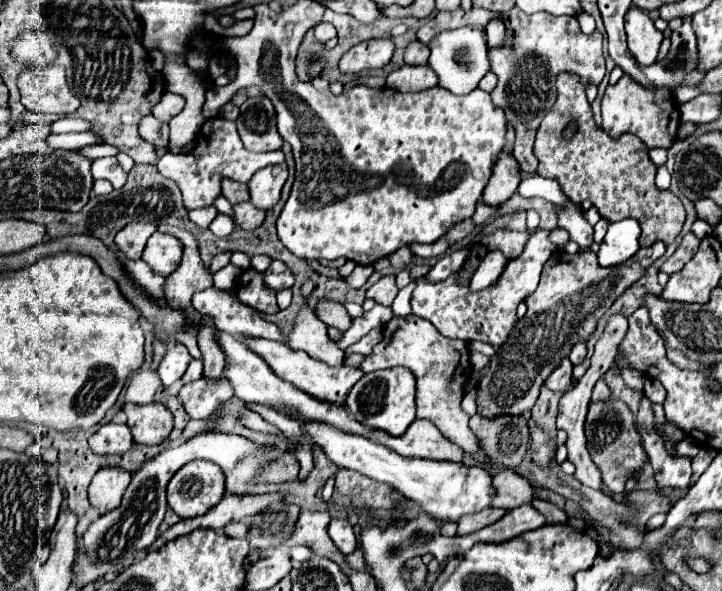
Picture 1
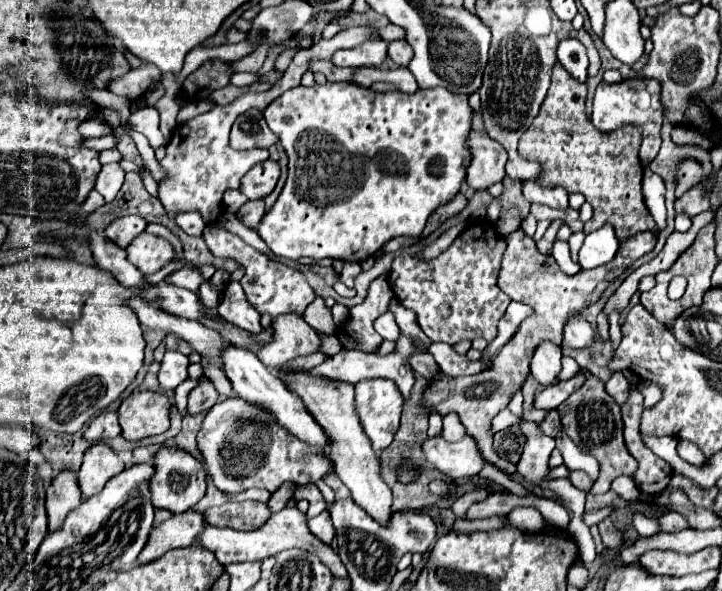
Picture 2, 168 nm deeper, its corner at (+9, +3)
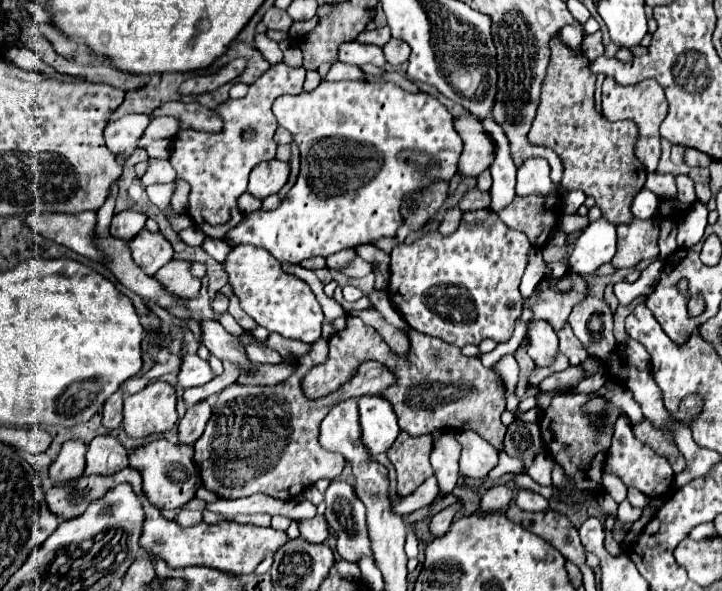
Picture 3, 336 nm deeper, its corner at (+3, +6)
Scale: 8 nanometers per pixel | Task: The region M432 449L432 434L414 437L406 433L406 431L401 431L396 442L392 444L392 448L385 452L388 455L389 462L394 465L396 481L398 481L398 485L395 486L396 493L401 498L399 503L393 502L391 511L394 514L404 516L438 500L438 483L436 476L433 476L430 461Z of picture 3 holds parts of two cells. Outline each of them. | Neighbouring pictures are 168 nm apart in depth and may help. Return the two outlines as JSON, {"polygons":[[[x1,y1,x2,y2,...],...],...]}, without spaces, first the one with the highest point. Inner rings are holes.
{"polygons":[[[401,431,392,448,385,452,394,465,398,481,395,488,400,498,414,493,428,477,433,476,430,461,432,449,432,434,414,437]],[[431,476,414,491,414,493,401,498,399,503,393,502,392,510,394,514,404,516,417,509,426,507,430,503,438,500,438,483,436,476]]]}

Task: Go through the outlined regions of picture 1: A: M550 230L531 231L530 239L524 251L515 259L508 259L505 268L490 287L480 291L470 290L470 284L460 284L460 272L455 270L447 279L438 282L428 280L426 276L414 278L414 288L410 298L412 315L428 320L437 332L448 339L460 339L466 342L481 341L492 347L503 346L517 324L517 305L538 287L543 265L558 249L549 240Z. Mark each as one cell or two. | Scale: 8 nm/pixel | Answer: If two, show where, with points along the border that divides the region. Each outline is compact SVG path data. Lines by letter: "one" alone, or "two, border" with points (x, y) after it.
A: one

